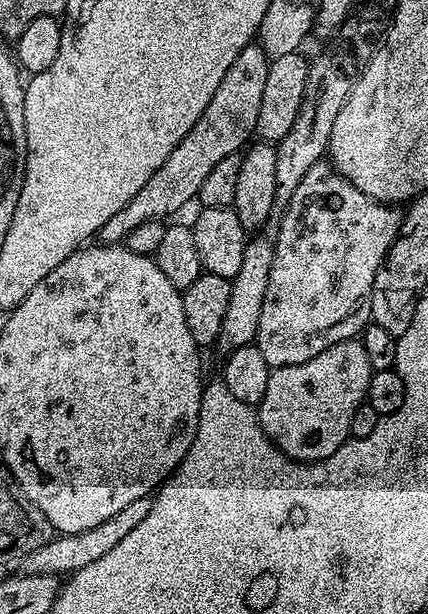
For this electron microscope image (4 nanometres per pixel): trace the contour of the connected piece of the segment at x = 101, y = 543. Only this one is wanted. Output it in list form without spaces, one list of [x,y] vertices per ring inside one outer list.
[[[150,496],[132,500],[132,504],[120,508],[116,516],[111,516],[101,524],[96,524],[96,528],[88,528],[88,532],[58,534],[51,537],[50,541],[36,548],[36,552],[28,552],[28,556],[20,560],[21,573],[69,576],[80,572],[80,568],[88,568],[88,564],[100,560],[100,556],[105,556],[112,548],[116,548],[116,544],[120,544],[120,540],[124,540],[124,536],[128,536],[128,532],[132,532],[132,528],[136,528],[136,524],[140,524],[144,516],[148,516],[148,512],[152,512],[153,503],[153,497]]]

